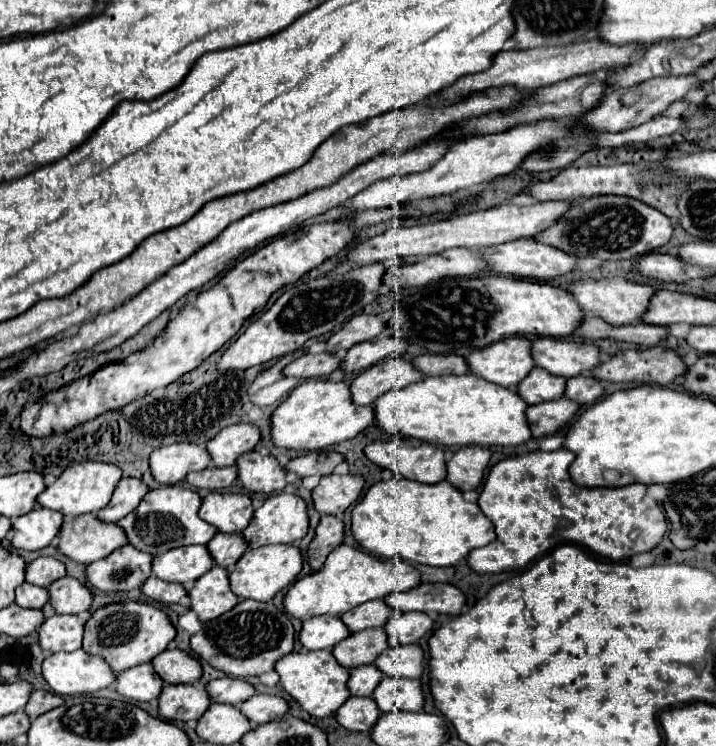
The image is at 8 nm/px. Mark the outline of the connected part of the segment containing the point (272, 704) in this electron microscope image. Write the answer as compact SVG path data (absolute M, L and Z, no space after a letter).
M255 694L253 698L239 704L239 710L243 716L247 716L251 720L251 724L265 724L265 722L281 720L287 714L289 706L279 696Z

